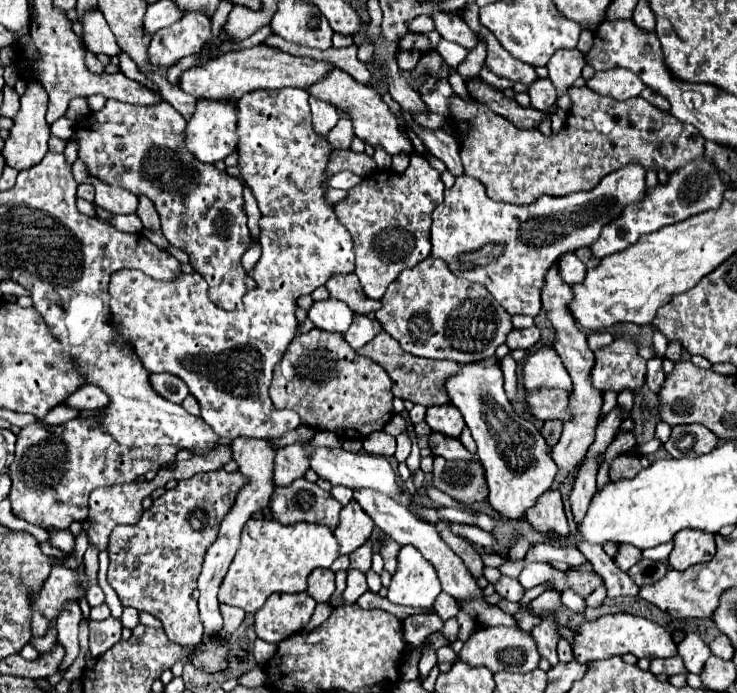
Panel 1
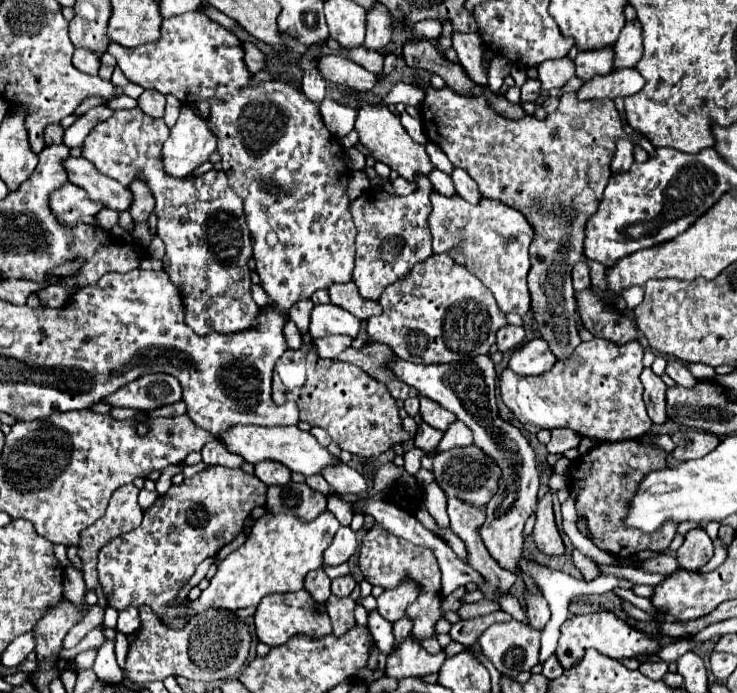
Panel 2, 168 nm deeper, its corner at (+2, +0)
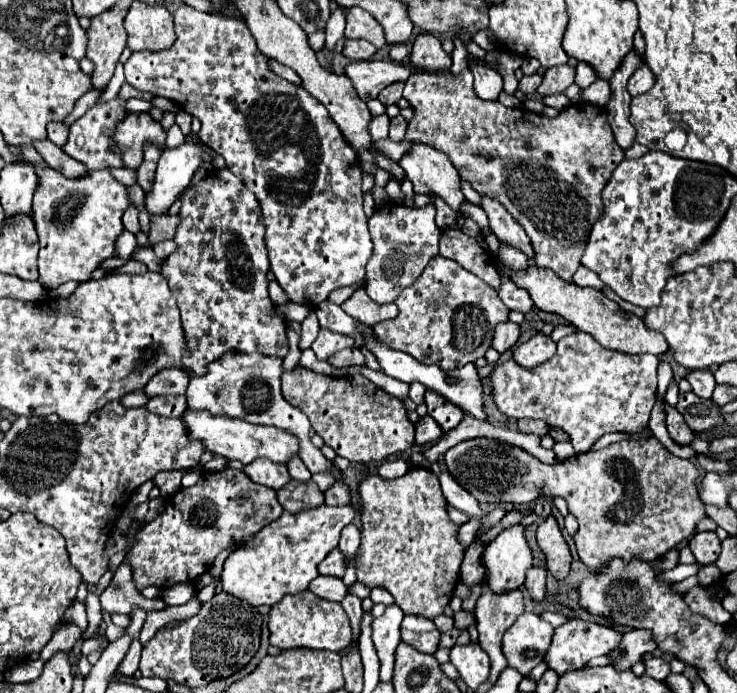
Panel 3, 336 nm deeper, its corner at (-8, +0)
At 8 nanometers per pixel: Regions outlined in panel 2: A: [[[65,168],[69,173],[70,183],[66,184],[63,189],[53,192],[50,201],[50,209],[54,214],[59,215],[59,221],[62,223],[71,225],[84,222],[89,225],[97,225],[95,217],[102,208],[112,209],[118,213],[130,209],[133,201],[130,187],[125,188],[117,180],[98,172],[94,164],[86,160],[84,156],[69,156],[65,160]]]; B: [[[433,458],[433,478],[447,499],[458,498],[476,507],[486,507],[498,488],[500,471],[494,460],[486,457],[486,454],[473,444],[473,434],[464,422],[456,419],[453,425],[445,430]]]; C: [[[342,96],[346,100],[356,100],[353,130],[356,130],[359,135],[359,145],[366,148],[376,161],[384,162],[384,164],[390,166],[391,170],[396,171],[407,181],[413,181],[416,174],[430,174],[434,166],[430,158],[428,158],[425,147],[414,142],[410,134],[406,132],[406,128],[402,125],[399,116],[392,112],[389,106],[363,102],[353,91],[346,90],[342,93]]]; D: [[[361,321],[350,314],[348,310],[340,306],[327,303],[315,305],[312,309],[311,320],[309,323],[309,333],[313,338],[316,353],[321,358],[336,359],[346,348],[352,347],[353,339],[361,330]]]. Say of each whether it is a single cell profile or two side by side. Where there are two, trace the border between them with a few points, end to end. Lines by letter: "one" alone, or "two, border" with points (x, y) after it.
A: two, border (70, 183), (81, 187), (91, 200), (97, 201), (103, 207)
B: two, border (472, 442), (464, 447), (452, 447), (437, 452)
C: one
D: two, border (353, 338), (348, 334), (333, 334), (313, 339)

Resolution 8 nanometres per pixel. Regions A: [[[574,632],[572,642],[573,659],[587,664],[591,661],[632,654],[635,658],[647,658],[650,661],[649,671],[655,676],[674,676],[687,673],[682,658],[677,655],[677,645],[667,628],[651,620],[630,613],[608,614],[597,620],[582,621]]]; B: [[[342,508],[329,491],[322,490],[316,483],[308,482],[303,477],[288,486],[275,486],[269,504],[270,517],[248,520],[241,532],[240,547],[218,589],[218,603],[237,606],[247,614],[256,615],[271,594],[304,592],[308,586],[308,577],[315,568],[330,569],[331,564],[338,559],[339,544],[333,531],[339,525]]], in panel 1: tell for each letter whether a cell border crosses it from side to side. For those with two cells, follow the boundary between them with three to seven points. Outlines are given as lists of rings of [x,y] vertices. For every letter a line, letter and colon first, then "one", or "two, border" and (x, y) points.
A: two, border (676, 655), (662, 658), (653, 657), (649, 660)
B: two, border (268, 517), (284, 524), (299, 521), (321, 523), (332, 531)

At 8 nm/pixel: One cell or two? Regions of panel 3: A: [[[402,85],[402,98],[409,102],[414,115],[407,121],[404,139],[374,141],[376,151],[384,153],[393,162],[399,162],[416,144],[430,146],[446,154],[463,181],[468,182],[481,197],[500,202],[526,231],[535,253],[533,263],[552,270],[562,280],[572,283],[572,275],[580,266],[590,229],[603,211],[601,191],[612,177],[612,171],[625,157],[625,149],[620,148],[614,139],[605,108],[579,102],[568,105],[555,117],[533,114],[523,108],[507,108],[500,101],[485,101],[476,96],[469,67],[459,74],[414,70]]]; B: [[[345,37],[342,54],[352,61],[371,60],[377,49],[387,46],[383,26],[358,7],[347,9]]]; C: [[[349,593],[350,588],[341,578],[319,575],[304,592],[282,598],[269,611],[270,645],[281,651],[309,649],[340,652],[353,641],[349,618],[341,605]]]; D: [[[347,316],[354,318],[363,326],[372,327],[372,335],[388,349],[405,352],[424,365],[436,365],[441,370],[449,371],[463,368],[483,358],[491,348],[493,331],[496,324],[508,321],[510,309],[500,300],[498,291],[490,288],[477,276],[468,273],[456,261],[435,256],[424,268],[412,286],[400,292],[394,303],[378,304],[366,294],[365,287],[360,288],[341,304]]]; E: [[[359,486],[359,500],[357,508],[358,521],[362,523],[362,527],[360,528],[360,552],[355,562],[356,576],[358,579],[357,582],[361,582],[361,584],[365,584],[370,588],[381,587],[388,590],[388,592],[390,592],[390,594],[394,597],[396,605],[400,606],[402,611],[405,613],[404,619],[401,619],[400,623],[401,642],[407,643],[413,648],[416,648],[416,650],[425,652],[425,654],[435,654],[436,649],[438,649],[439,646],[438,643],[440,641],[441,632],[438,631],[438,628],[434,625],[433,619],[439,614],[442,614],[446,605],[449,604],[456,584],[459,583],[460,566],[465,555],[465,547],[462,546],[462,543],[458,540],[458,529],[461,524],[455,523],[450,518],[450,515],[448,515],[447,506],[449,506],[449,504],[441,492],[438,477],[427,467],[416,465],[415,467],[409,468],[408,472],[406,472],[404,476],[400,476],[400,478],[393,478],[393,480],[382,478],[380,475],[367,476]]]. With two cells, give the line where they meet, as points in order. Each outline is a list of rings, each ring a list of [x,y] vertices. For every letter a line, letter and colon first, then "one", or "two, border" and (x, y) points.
A: one
B: two, border (347, 39), (361, 38), (369, 41), (377, 48)
C: two, border (306, 589), (309, 589), (319, 597), (340, 602)
D: two, border (392, 303), (398, 308), (398, 313), (393, 318), (380, 321), (372, 327)
E: two, border (405, 614), (423, 615), (432, 620)

